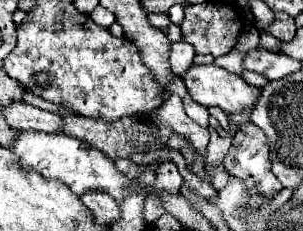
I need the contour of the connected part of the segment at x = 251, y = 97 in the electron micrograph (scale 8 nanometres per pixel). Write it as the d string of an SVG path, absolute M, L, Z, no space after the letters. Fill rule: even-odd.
M191 65L183 81L193 101L205 107L219 107L227 115L251 111L261 97L261 89L217 65Z

